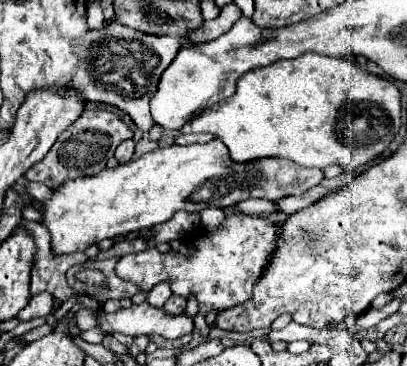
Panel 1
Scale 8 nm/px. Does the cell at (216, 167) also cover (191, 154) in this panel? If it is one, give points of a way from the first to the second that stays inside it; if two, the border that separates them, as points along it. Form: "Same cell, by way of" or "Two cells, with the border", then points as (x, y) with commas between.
Same cell, by way of (212, 168), (202, 159)

